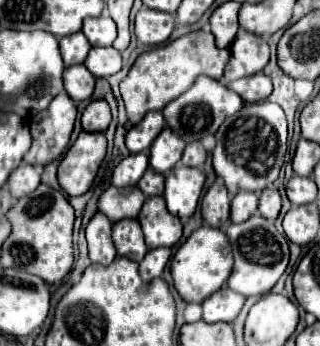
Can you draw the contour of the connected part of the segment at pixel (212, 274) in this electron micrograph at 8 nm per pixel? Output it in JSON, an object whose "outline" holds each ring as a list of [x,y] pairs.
{"outline":[[[207,225],[193,231],[191,237],[177,249],[171,261],[173,285],[185,303],[203,303],[209,295],[213,295],[223,287],[223,283],[231,275],[231,269],[233,269],[233,257],[225,233],[221,229],[213,229]]]}

